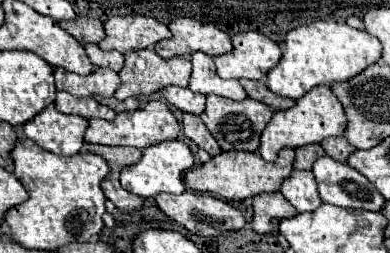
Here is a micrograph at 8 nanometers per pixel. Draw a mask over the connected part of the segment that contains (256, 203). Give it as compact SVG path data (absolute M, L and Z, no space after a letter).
M263 194L253 198L253 230L259 234L271 234L277 236L277 226L271 226L271 220L285 220L293 218L297 210L283 198L283 194Z

